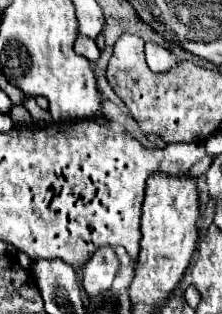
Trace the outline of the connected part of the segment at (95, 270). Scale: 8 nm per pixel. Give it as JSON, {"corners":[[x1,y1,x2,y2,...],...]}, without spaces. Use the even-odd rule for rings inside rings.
{"corners":[[104,246,98,252,94,252,90,260,86,260,86,264,82,266,82,288,86,290,86,294,94,298,110,290,118,266,120,262,110,246]]}

